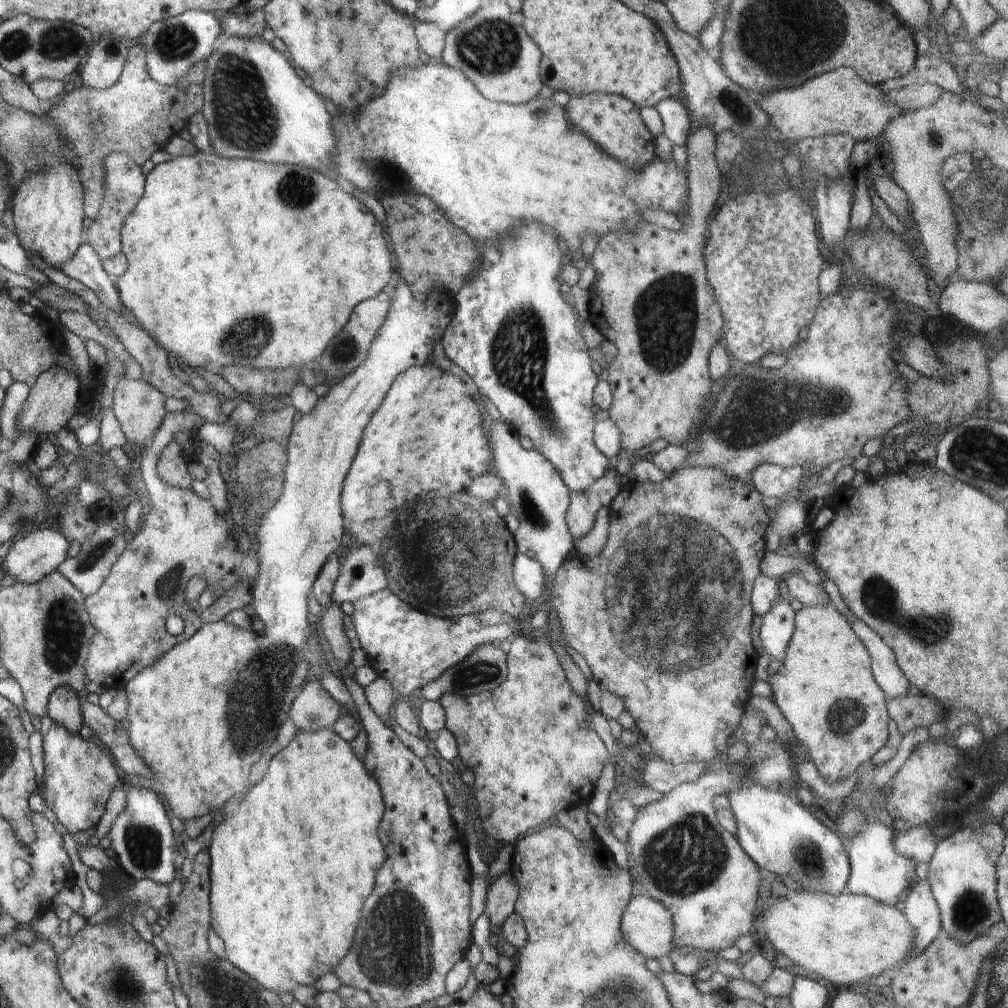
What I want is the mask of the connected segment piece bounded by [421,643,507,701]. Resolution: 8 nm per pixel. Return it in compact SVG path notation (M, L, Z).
M497 643L484 644L480 648L474 650L470 656L467 656L462 660L448 668L437 678L428 684L428 686L422 687L422 694L428 701L438 701L443 694L454 694L459 697L467 697L478 693L485 693L493 691L498 688L506 678L507 668L507 654L500 649Z

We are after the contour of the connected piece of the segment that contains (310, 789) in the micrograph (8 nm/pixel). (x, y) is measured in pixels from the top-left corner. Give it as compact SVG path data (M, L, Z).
M318 730L318 732L302 732L294 736L294 740L278 752L268 766L268 772L264 778L244 796L238 810L232 816L226 816L218 826L212 830L212 844L210 844L210 924L218 936L221 936L224 946L226 963L242 968L254 978L258 984L262 984L268 990L278 990L279 993L292 994L294 988L300 984L312 984L326 975L326 972L334 972L338 960L348 952L354 926L358 922L358 914L362 908L364 898L372 892L376 870L386 862L387 854L378 840L378 824L384 816L384 800L378 782L374 776L370 776L364 768L364 764L356 758L350 744L344 742L338 734L330 730Z

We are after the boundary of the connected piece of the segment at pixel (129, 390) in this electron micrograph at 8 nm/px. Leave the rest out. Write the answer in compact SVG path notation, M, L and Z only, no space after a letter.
M125 375L117 380L112 406L131 452L138 452L150 444L154 432L160 428L164 415L167 413L164 409L165 399L165 395L142 379L134 380Z

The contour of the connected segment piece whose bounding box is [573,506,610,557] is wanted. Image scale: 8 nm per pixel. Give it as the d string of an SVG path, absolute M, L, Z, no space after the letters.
M602 506L596 514L594 528L586 534L573 541L573 546L577 554L581 556L598 556L606 546L609 539L610 530L610 509Z

